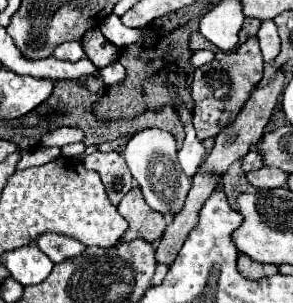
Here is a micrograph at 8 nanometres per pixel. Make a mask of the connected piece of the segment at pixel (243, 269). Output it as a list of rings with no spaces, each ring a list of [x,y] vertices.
[[[239,255],[239,259],[237,259],[237,271],[241,275],[245,275],[247,279],[263,279],[263,277],[275,275],[277,273],[277,267],[275,265],[257,263],[257,261],[249,259],[247,255]]]

